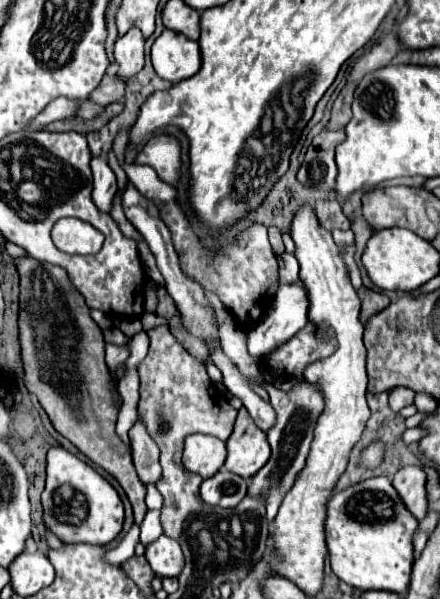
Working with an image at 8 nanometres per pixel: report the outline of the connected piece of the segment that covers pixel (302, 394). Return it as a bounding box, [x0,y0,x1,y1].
[248,380,324,522]

